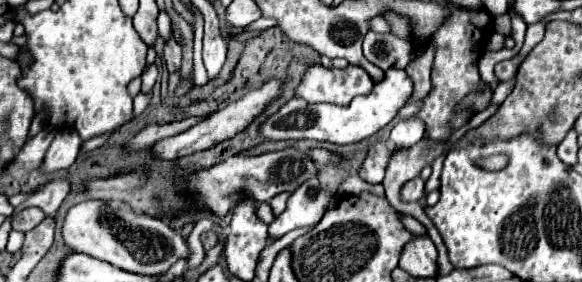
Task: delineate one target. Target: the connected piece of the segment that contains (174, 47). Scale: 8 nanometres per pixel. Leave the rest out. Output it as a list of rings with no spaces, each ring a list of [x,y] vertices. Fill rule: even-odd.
[[[170,38],[170,40],[164,44],[164,58],[166,58],[168,74],[178,74],[180,68],[182,68],[182,50],[180,50],[180,46],[176,44],[174,38]]]

